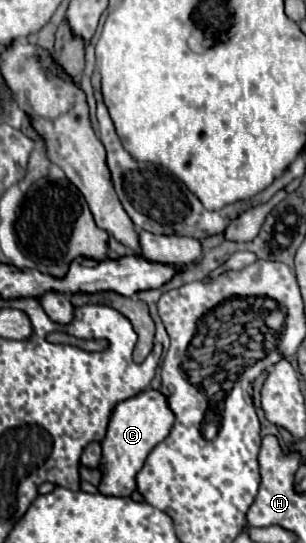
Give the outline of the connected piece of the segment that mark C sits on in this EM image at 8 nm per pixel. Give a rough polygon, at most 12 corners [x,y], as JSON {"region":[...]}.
{"region":[[149,389],[113,409],[99,491],[129,497],[175,417]]}

